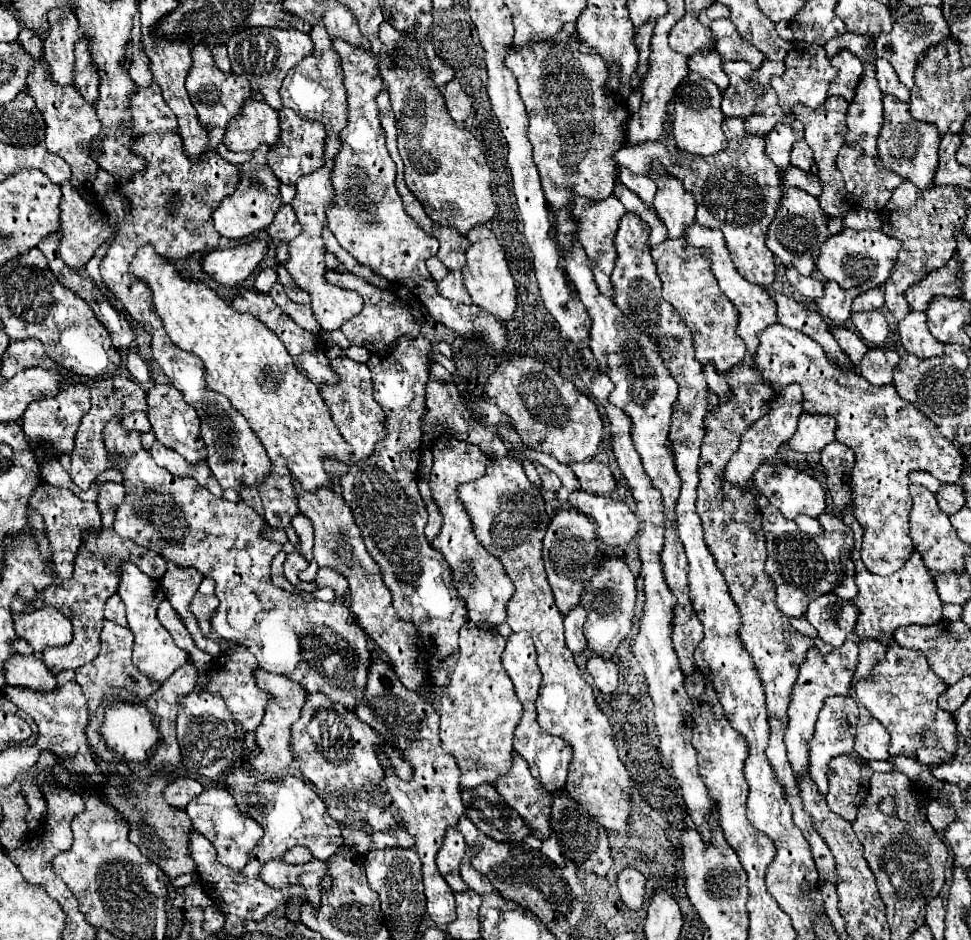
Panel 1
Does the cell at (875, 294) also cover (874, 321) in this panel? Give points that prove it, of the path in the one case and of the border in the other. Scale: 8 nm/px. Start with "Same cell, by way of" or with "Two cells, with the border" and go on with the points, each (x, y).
Two cells, with the border (851, 314), (870, 312), (875, 311), (876, 309), (883, 309)

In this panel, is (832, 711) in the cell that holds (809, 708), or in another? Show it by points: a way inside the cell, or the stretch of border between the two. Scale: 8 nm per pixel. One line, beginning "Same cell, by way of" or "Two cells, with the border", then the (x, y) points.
Two cells, with the border (808, 770), (808, 743), (813, 737), (819, 714), (825, 705), (825, 700), (831, 696), (848, 696)

